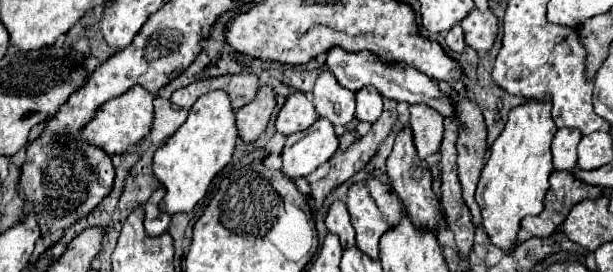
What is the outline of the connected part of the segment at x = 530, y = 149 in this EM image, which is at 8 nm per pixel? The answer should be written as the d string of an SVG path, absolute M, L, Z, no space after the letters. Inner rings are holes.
M531 100L509 112L509 120L503 132L489 150L489 160L481 170L481 178L475 192L475 200L483 216L481 224L493 246L513 250L513 246L517 244L517 232L521 228L521 220L527 214L539 214L543 210L543 198L549 188L549 174L553 172L553 168L573 170L577 166L579 140L581 140L579 130L573 128L557 130L551 118L551 104L547 102Z

